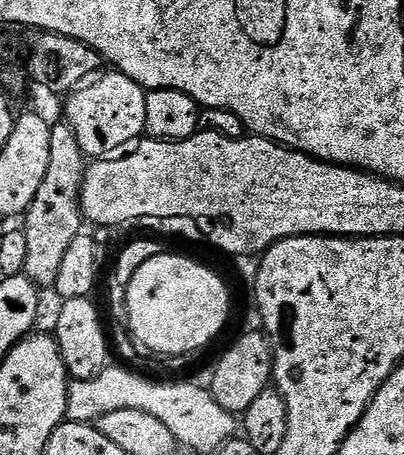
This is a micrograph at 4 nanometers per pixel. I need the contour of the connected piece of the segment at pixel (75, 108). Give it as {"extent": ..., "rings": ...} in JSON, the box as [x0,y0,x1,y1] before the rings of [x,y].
{"extent":[66,74,145,161],"rings":[[[101,74],[67,96],[68,115],[66,115],[66,121],[74,129],[85,156],[92,161],[107,159],[123,152],[125,148],[135,144],[145,134],[145,88],[133,81],[129,75],[111,74]]]}

